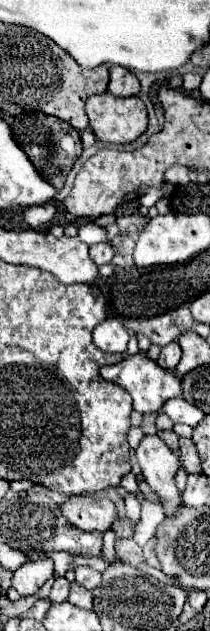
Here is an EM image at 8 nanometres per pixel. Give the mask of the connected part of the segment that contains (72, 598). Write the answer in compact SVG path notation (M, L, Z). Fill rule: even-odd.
M77 582L71 584L71 594L69 594L69 602L77 608L85 608L85 610L91 610L91 604L93 604L93 596L87 588L81 588Z

